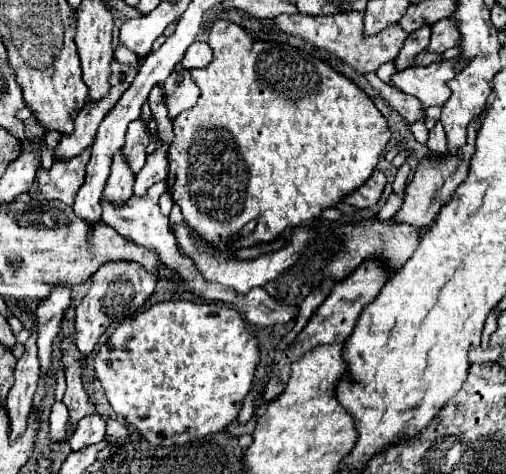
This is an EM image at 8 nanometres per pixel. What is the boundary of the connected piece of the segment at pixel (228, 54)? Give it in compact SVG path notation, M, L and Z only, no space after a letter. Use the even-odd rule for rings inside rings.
M217 19L209 27L209 45L213 49L213 61L203 69L191 69L191 77L197 83L197 87L201 89L199 103L191 111L185 111L183 115L179 115L173 123L175 139L169 147L169 177L167 177L167 187L169 187L173 201L181 207L181 213L183 213L187 225L197 235L201 235L213 247L219 247L223 253L227 251L227 247L231 247L231 251L233 251L233 249L241 249L241 247L251 247L255 243L273 241L285 229L303 225L305 221L315 219L321 213L321 209L337 205L347 193L355 191L359 185L363 185L371 177L371 173L379 161L379 155L391 137L391 131L387 127L387 119L373 105L371 97L365 91L361 91L351 79L347 79L345 75L335 71L323 59L317 59L315 55L307 53L305 49L295 49L287 43L271 43L271 41L255 39L243 27L239 27L237 23L233 23L229 19ZM251 219L257 219L257 227L249 235L251 239L239 239L235 243L229 243L229 239L233 235L237 235L237 231L241 231L243 225L249 223Z

